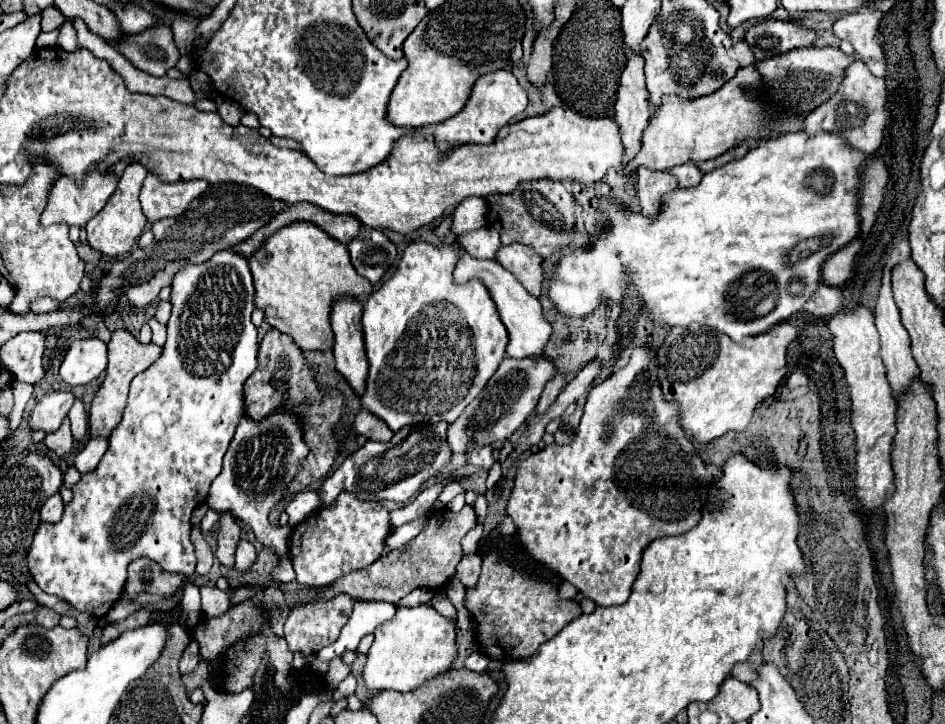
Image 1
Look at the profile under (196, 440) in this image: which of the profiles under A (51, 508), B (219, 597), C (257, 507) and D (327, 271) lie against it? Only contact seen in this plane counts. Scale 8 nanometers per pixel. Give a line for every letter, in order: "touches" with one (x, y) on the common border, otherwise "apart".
A: touches (58, 520)
B: touches (200, 601)
C: touches (223, 457)
D: touches (252, 283)

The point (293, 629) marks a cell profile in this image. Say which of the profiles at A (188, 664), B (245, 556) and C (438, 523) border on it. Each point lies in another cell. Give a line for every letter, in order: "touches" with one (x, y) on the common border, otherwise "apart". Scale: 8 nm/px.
A: apart
B: apart
C: touches (325, 600)

